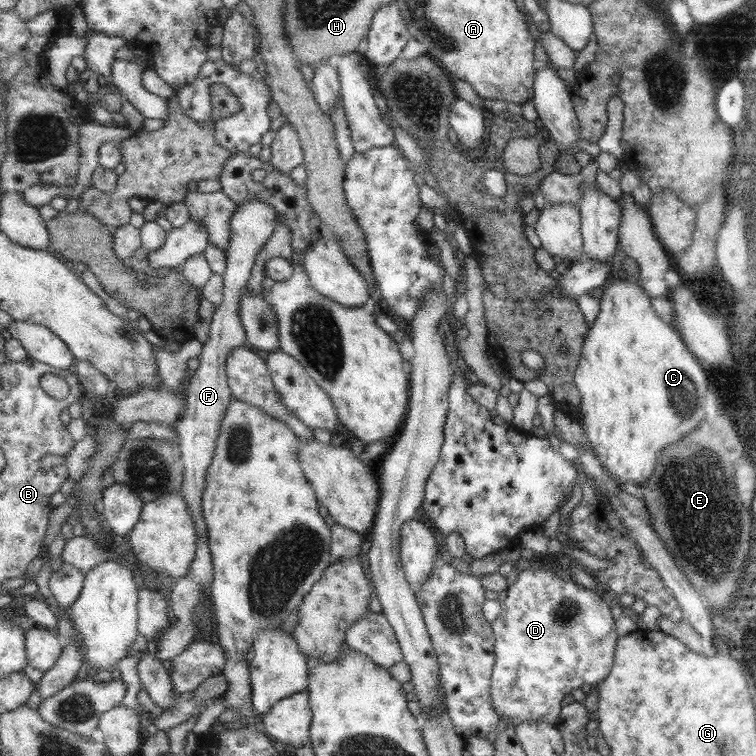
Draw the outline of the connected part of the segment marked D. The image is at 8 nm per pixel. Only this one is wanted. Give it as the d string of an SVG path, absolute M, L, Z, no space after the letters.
M536 565L529 570L518 573L517 580L506 591L506 599L502 601L501 614L492 623L492 629L496 635L496 641L494 642L496 665L494 666L492 676L492 699L498 715L507 719L507 726L514 727L520 725L523 721L543 721L554 724L559 720L563 708L561 707L561 702L563 702L563 698L567 694L580 689L583 684L590 684L590 686L599 684L608 676L608 672L613 664L613 653L616 639L618 638L615 630L613 630L613 618L609 614L609 608L597 594L593 594L589 588L576 584L575 581L562 580L554 574L554 571L542 570Z

